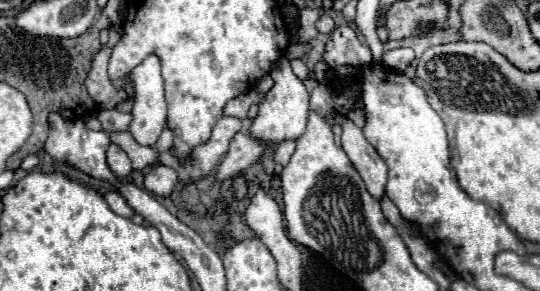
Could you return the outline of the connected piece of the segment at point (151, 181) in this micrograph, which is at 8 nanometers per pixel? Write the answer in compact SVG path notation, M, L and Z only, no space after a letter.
M158 164L156 168L152 168L146 178L144 178L144 188L156 196L168 196L172 194L174 186L180 182L180 176L174 168Z

